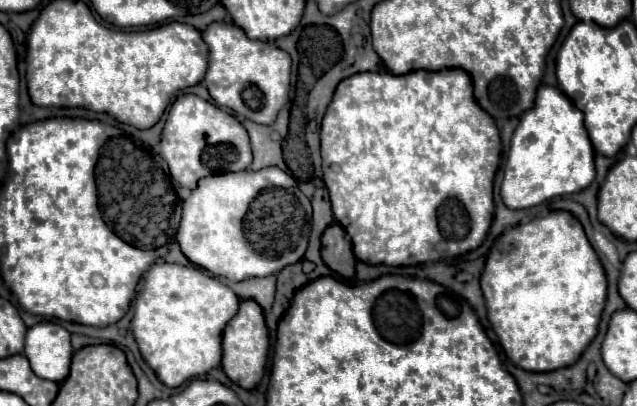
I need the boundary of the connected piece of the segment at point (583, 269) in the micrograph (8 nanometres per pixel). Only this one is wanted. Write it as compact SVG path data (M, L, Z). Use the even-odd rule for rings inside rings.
M550 211L546 217L526 225L506 229L496 237L484 271L480 275L488 321L508 359L526 371L554 371L578 361L582 351L594 339L600 315L606 303L606 273L586 239L582 223L570 211Z

